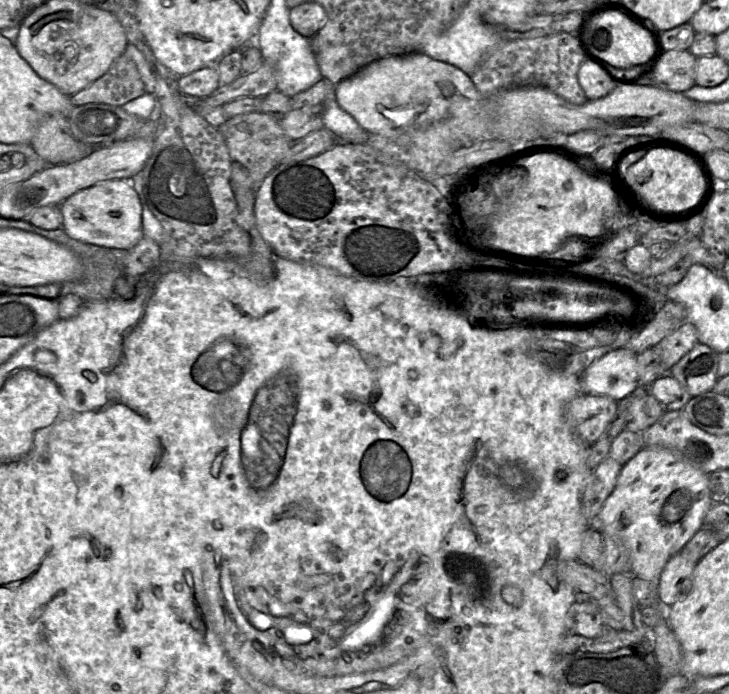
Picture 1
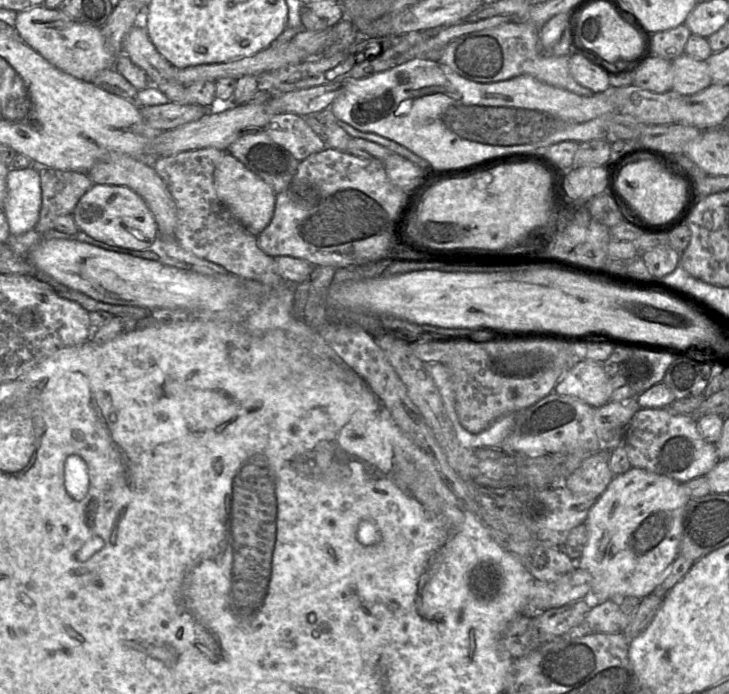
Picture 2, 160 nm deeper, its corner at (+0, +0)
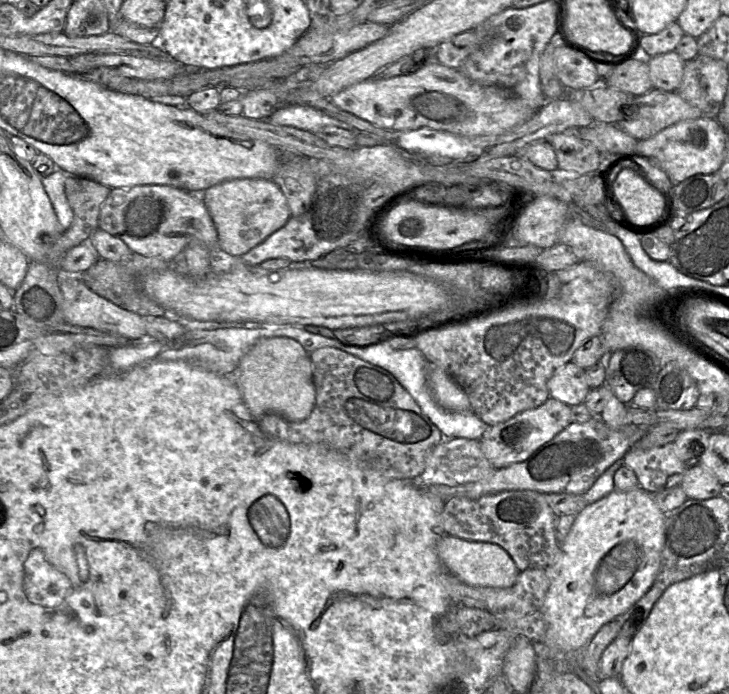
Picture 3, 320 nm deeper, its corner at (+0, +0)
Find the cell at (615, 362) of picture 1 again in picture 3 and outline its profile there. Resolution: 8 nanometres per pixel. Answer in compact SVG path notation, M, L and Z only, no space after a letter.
M573 362L560 368L547 383L549 397L570 407L582 404L590 389L585 379L585 370Z

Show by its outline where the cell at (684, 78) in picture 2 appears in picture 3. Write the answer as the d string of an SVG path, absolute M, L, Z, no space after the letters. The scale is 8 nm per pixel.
M676 52L646 58L653 88L675 92L682 82L684 61Z

